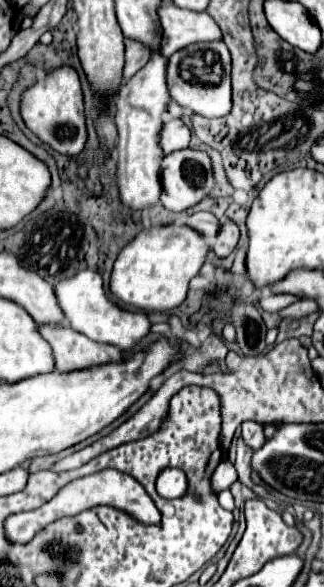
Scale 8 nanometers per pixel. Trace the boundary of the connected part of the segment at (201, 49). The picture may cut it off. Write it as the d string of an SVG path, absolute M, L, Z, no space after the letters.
M223 41L191 43L167 59L167 89L173 101L203 117L223 117L231 109L231 57Z

